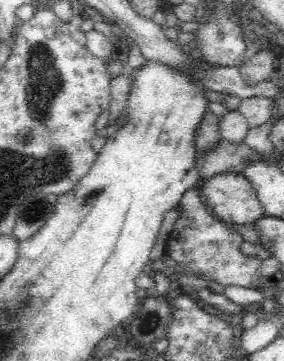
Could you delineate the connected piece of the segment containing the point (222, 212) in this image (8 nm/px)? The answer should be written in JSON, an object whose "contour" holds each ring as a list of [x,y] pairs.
{"contour":[[[236,172],[216,174],[204,182],[207,206],[220,220],[234,224],[255,223],[266,216],[250,181]]]}

